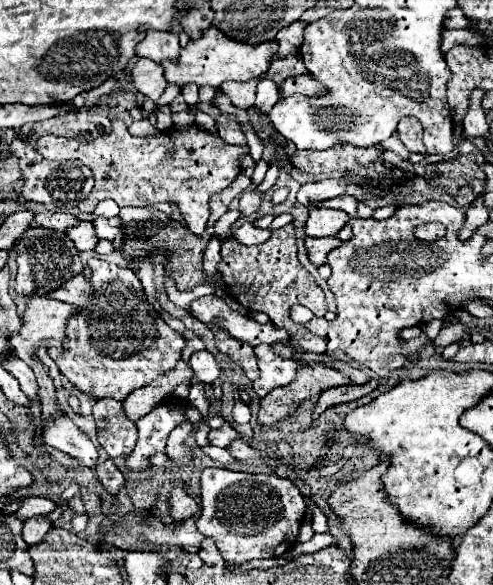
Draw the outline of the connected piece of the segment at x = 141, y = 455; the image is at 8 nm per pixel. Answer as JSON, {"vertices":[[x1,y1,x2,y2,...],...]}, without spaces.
{"vertices":[[162,403,137,422,138,440,126,459,126,467,140,471,148,467,148,457,166,449,166,439,174,427,184,421,182,405]]}

